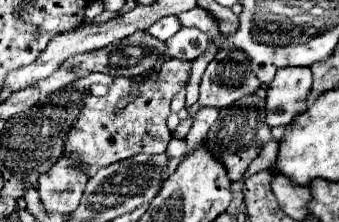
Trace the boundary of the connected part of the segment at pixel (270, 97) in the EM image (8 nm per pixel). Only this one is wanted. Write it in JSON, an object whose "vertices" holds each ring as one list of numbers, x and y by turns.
{"vertices":[[280,69,266,91,266,123,284,125,304,113,310,87,310,69]]}

